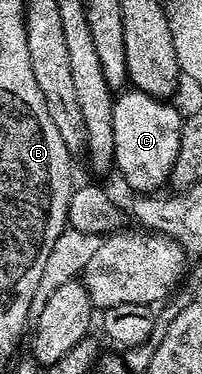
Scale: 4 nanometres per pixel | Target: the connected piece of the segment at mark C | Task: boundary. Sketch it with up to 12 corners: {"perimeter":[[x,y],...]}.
{"perimeter":[[127,90],[113,106],[114,167],[133,193],[170,181],[184,117]]}

